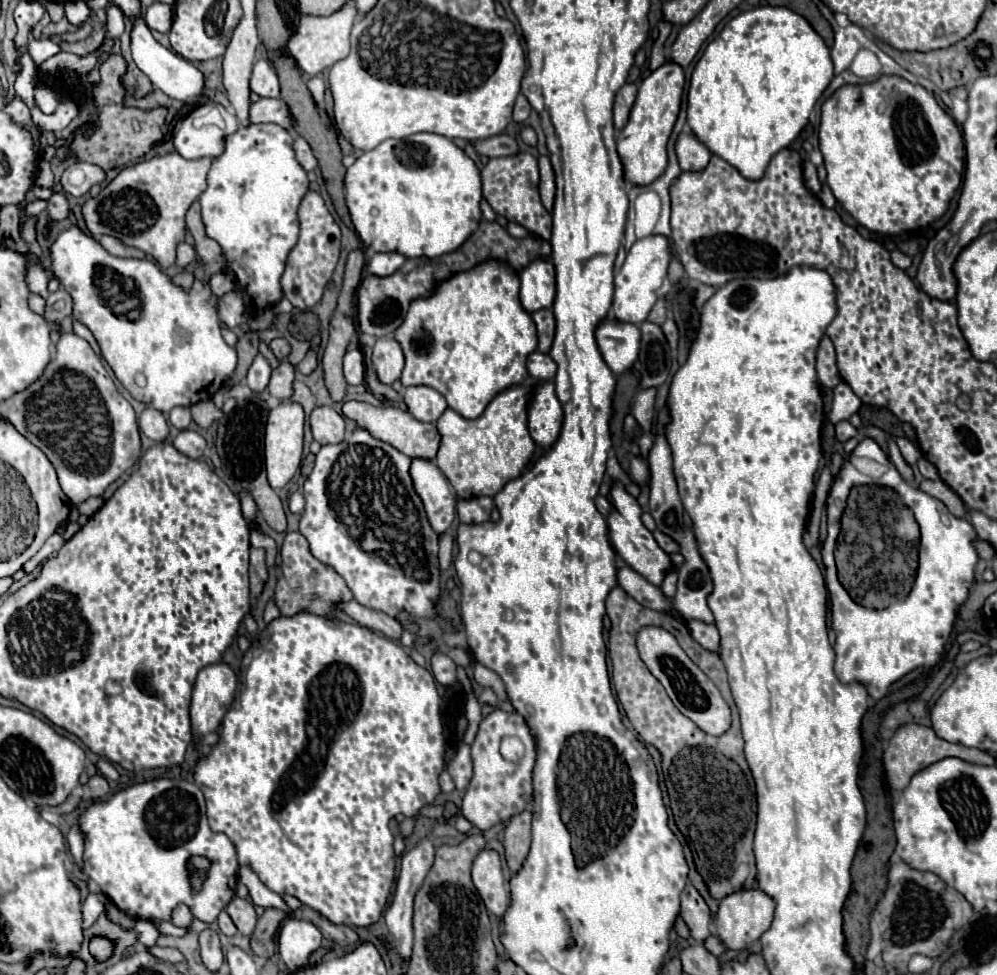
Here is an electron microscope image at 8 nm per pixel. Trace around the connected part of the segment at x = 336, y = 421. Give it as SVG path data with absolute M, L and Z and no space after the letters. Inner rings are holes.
M323 406L311 412L311 430L313 430L313 438L321 446L339 444L345 436L345 422L339 412Z

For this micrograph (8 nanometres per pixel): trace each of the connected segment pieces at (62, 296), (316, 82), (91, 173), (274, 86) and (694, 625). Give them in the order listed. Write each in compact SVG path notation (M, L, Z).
M61 288L61 290L53 292L53 294L49 294L43 318L47 322L61 322L65 316L71 316L71 306L73 306L71 296Z
M311 76L309 80L307 80L307 88L309 88L309 92L313 94L313 98L315 98L315 102L323 102L323 92L325 92L325 82L319 78L319 76Z
M75 162L71 164L63 176L61 176L61 186L67 194L73 196L83 196L85 192L89 192L89 188L93 184L101 184L105 180L105 170L99 168L97 164L89 164L89 162Z
M267 60L255 62L253 76L251 76L251 90L257 92L259 96L267 96L267 98L279 96L279 78Z
M691 620L689 622L689 630L691 630L691 636L705 650L711 650L711 652L717 652L719 650L719 632L717 632L717 626L715 624L705 624L701 620Z

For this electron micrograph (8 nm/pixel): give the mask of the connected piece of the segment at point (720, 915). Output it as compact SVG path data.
M751 888L751 890L741 890L733 892L733 896L725 896L719 902L719 910L715 916L715 926L717 926L717 936L723 940L723 944L731 950L743 950L751 942L755 942L773 922L773 910L775 910L775 900L767 896L765 892Z

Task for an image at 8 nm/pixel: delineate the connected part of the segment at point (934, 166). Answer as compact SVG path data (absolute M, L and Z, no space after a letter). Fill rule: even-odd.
M901 76L837 88L821 106L819 148L837 202L861 226L881 234L901 234L941 218L965 170L959 126L931 92Z

